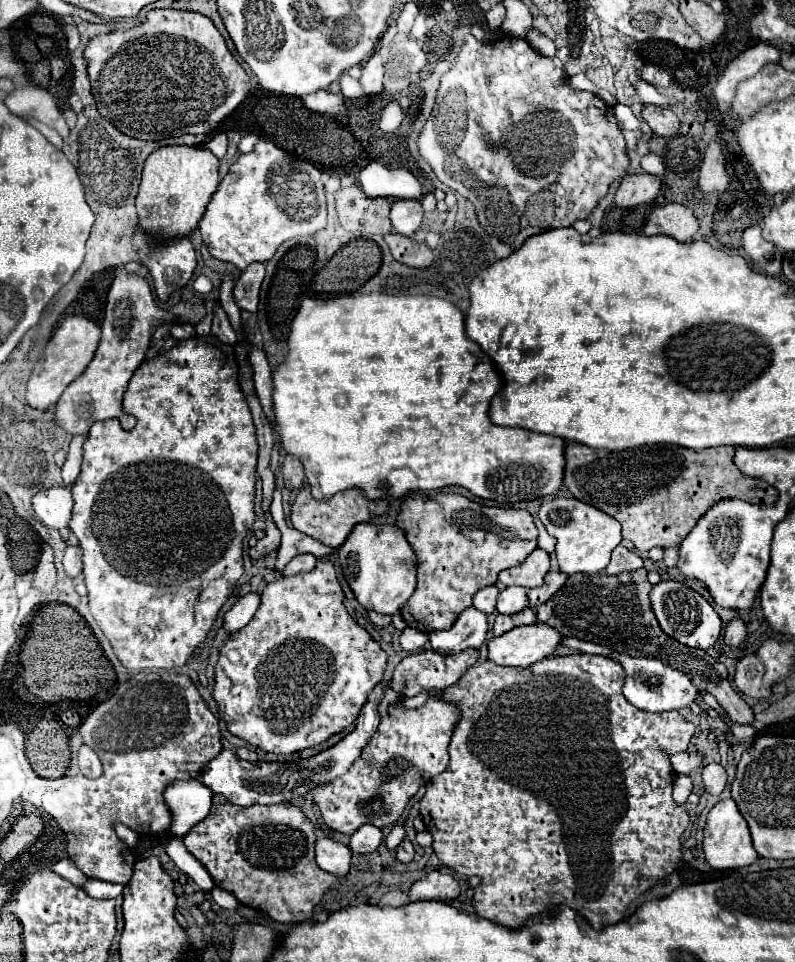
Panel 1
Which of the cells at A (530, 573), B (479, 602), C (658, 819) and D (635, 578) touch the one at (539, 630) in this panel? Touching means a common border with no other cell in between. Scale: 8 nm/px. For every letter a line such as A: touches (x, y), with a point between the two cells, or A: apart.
A: apart
B: apart
C: touches (518, 666)
D: touches (551, 626)

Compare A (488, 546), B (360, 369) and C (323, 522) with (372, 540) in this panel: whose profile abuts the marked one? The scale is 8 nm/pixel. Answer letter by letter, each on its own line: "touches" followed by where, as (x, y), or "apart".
A: touches (416, 562)
B: apart
C: touches (350, 532)

